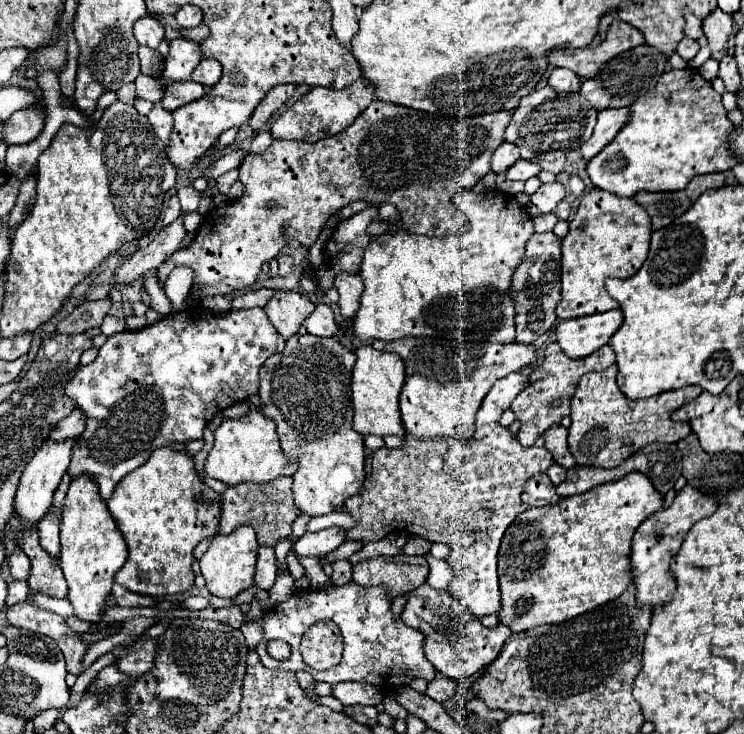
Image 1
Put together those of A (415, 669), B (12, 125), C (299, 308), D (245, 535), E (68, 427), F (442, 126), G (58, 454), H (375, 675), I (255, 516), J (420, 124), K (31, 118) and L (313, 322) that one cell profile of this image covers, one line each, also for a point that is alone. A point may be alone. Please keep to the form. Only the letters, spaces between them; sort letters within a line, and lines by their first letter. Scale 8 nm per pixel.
A H
B K
C
D
E
F J
G
I
L

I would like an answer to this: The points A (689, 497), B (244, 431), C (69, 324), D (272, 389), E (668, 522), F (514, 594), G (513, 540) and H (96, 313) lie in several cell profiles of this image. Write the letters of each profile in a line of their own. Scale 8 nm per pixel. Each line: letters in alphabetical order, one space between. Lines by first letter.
A E
B
C H
D
F G

